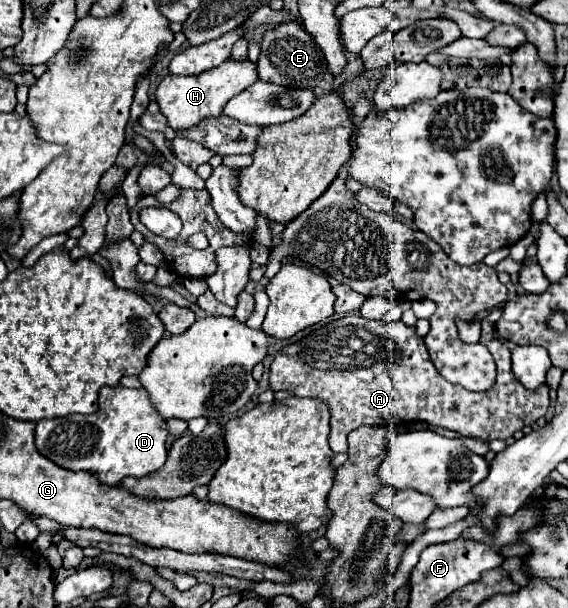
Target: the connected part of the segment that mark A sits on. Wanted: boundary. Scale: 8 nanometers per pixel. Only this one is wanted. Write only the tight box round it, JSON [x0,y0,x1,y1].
[269,313,549,453]

